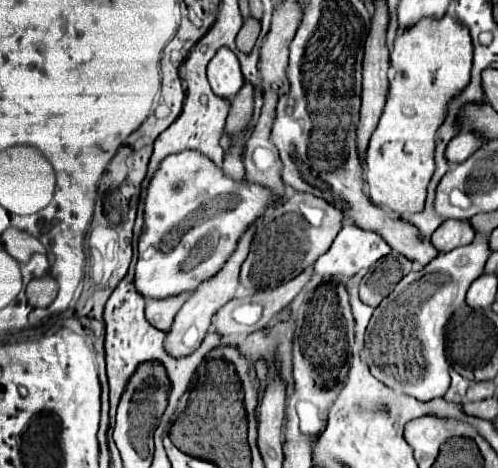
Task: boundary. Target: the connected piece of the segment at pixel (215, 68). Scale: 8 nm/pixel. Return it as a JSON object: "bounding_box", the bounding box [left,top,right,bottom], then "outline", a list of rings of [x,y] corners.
{"bounding_box":[209,47,245,99],"outline":[[[221,47],[215,57],[209,63],[209,83],[211,89],[217,97],[223,99],[233,99],[235,93],[243,87],[245,79],[239,67],[239,61],[235,57],[235,53],[227,47]]]}

